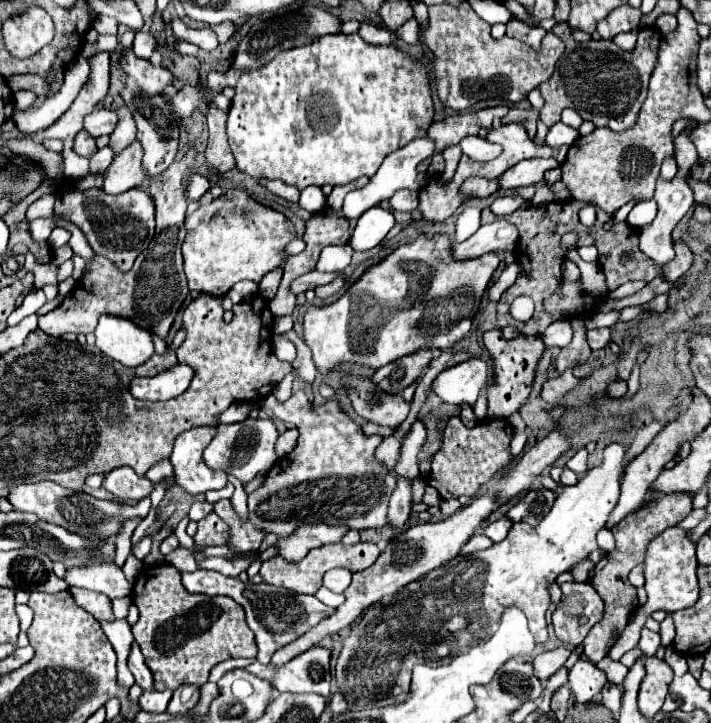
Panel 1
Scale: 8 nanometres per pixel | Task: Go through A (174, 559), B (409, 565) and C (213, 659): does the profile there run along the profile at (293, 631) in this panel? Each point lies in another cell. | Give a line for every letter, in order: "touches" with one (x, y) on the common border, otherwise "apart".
A: touches (189, 571)
B: touches (302, 634)
C: touches (233, 600)

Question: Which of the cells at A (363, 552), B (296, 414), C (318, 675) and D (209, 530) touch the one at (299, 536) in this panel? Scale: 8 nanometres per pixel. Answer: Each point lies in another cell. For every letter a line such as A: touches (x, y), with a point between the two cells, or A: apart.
A: touches (306, 554)
B: touches (315, 522)
C: apart
D: apart

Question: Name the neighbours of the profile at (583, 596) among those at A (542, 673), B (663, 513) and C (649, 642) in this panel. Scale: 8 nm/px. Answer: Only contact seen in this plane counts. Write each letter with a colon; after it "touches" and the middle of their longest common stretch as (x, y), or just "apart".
A: touches (566, 645)
B: touches (603, 609)
C: apart

